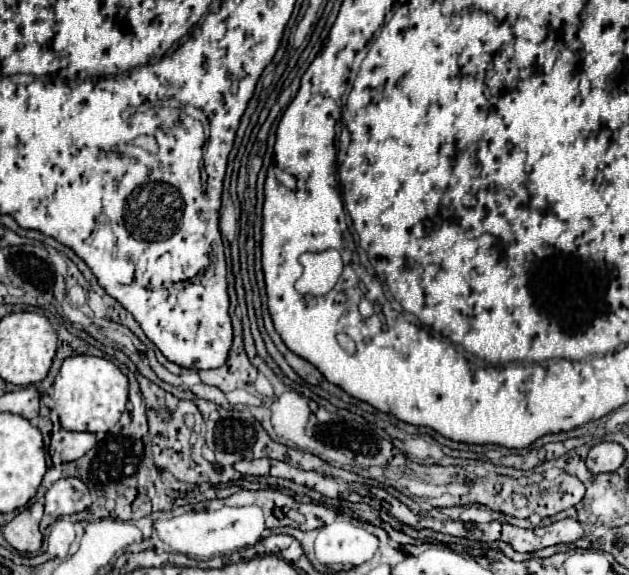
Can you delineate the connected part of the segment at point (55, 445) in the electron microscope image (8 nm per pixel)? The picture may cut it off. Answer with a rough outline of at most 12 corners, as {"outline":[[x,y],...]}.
{"outline":[[52,430],[52,462],[74,462],[94,448],[92,432]]}

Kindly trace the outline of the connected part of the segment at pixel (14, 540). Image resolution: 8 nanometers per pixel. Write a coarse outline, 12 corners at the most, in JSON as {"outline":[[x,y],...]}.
{"outline":[[34,502],[4,526],[20,554],[40,550],[42,504]]}

